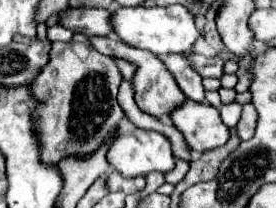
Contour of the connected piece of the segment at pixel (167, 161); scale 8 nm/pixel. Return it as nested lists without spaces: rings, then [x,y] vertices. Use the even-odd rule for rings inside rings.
[[[141,128],[119,134],[107,150],[107,162],[127,178],[145,176],[151,170],[167,172],[175,166],[171,142],[159,132]]]

